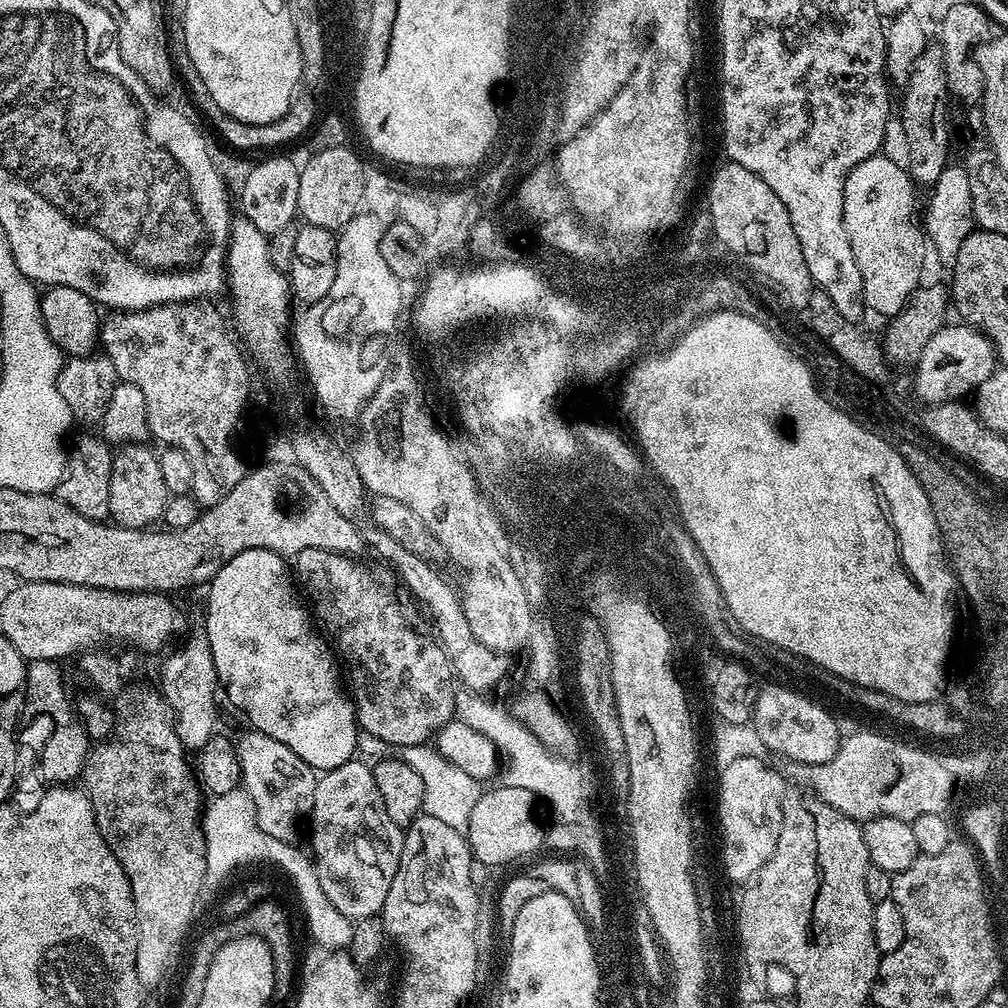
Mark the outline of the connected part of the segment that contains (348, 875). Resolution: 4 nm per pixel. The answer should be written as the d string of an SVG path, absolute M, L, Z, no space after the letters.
M360 758L350 759L342 766L331 768L317 779L310 817L310 852L314 857L318 882L322 882L322 891L326 893L326 898L334 902L334 910L346 914L353 922L383 913L386 894L390 894L390 882L394 882L394 874L402 858L405 834L405 829L396 824L394 818L390 818L390 814L386 814L386 806L374 782L372 768L363 763L365 761Z

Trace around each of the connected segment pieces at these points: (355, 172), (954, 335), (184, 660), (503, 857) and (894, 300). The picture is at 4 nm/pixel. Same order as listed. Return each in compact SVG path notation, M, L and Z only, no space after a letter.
M351 148L326 149L321 152L313 152L308 156L309 160L300 168L300 181L298 182L298 216L304 224L313 224L323 228L339 230L347 226L361 211L364 200L364 186L366 190L366 177L360 171L363 159L355 156L356 152Z
M963 322L949 323L940 328L926 343L920 359L914 364L917 393L925 405L959 401L964 395L975 393L998 367L996 352L984 333Z
M203 630L192 632L184 640L181 648L173 647L164 657L160 668L158 691L164 697L176 722L176 733L185 749L199 750L210 742L216 728L216 688L218 677L214 666L214 654L210 650L208 634Z
M495 787L489 792L488 789L481 791L470 813L466 839L474 860L508 866L511 860L520 860L523 856L535 857L535 852L545 847L546 828L536 821L532 813L532 792L521 788Z
M877 154L858 162L846 178L844 187L844 229L850 238L850 250L854 250L854 262L862 270L864 302L880 316L893 318L905 307L913 292L921 287L920 271L924 268L925 229L921 217L916 217L916 192L912 177L903 163L895 164L885 154Z

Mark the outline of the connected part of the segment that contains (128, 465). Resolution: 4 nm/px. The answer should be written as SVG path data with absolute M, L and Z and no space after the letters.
M136 442L140 444L128 444L121 452L117 451L112 458L112 473L110 474L110 510L109 517L119 527L122 528L143 528L151 529L155 520L159 521L163 517L166 506L170 499L170 493L166 486L166 478L162 478L162 466L160 465L159 455L144 445L144 442Z

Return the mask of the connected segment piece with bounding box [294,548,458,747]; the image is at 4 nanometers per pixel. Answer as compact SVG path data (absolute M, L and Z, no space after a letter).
M321 548L302 550L294 558L294 576L302 592L304 587L303 595L306 600L308 595L307 603L315 619L324 623L323 631L330 640L332 635L331 643L335 651L344 655L344 664L348 667L347 687L356 710L357 725L391 746L428 744L440 728L449 724L456 716L458 688L456 684L452 685L452 665L439 643L428 644L426 637L419 636L408 625L395 594L366 565L359 564L360 562L351 556L339 556L337 552L327 552Z

